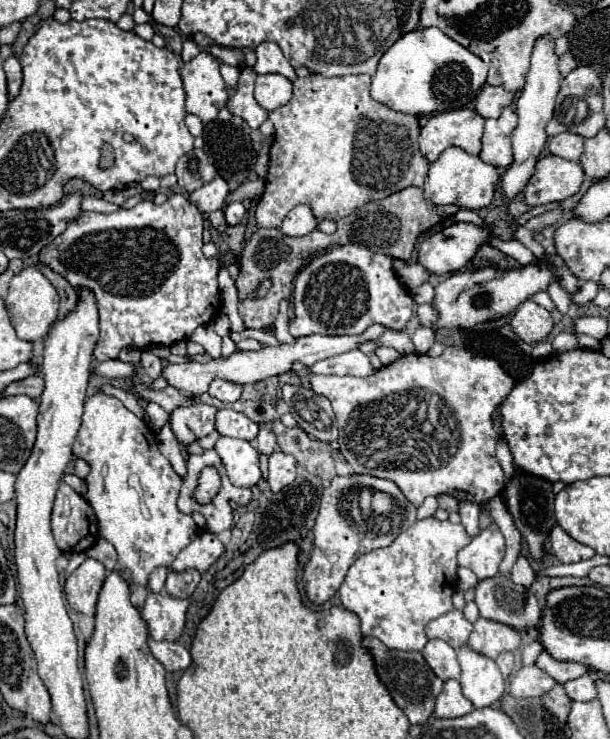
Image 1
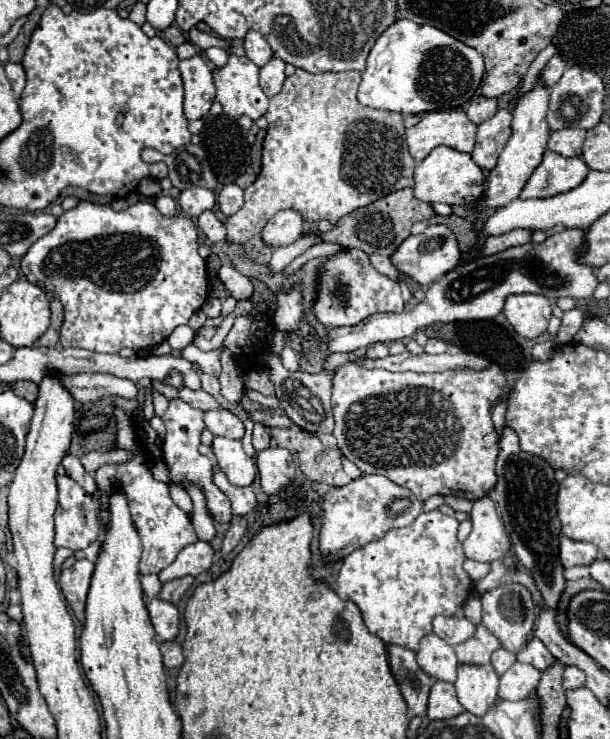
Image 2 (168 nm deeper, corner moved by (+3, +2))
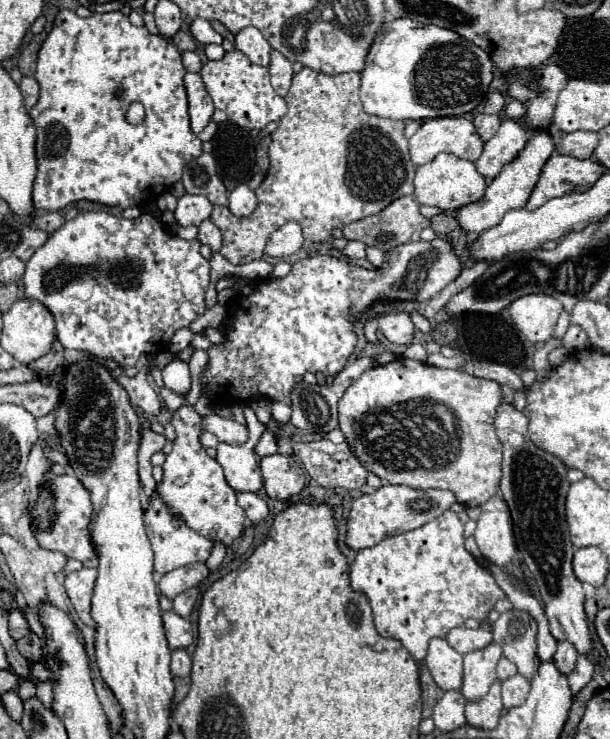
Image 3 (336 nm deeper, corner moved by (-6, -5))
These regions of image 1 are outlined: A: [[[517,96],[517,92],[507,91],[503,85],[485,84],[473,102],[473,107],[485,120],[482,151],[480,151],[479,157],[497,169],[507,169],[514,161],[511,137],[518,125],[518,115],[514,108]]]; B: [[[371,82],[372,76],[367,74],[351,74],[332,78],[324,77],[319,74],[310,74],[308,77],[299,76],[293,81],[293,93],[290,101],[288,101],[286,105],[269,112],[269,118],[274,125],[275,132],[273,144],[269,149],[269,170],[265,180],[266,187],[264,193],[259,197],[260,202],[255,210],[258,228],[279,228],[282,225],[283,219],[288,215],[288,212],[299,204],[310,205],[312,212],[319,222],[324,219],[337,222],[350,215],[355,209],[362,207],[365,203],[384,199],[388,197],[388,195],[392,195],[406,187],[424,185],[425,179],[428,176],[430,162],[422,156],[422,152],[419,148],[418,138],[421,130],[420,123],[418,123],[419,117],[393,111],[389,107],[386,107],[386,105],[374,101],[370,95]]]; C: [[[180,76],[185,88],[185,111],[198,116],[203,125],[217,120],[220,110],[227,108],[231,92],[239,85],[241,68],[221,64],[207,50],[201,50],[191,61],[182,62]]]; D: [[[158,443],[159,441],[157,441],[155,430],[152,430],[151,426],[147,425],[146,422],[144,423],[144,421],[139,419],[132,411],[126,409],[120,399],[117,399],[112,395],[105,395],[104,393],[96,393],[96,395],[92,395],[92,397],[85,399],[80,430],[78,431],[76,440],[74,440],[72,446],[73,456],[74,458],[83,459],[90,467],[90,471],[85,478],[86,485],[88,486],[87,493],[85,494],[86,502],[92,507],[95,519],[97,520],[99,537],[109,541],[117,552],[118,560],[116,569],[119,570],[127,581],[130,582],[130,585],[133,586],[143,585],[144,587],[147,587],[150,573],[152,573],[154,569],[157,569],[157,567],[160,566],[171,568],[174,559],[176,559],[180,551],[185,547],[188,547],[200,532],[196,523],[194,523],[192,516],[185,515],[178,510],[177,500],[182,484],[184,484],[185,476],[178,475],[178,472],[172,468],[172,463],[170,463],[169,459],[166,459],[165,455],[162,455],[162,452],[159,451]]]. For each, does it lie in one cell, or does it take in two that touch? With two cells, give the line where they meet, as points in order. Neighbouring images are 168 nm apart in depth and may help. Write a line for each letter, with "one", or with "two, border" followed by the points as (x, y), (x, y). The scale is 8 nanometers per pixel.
A: two, border (513, 106), (506, 106), (497, 117), (484, 119)
B: one
C: two, border (221, 64), (219, 67), (221, 77), (230, 92)
D: one

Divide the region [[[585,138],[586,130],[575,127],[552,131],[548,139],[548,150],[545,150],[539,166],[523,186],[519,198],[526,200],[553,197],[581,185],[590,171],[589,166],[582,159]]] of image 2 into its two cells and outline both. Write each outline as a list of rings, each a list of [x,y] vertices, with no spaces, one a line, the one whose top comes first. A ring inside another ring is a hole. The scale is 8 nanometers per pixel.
[[[569,127],[552,131],[548,139],[548,150],[563,157],[582,156],[586,130]]]
[[[545,150],[539,166],[523,186],[519,198],[547,198],[571,191],[583,183],[589,171],[582,156],[563,157],[554,151]]]

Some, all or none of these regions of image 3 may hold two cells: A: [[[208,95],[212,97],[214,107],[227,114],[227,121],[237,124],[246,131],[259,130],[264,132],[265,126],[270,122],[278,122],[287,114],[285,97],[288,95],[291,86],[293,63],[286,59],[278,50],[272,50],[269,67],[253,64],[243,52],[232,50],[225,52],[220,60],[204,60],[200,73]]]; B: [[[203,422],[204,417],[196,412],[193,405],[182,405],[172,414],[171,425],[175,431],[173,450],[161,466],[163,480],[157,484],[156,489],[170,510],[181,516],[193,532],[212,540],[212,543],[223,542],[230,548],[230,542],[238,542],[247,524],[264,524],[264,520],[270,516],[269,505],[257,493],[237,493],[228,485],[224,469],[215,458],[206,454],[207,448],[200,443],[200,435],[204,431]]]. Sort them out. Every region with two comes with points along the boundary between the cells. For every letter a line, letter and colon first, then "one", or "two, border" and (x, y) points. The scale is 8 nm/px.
A: two, border (269, 67), (270, 84), (280, 96), (284, 97)
B: two, border (237, 493), (237, 503), (244, 512), (248, 523)

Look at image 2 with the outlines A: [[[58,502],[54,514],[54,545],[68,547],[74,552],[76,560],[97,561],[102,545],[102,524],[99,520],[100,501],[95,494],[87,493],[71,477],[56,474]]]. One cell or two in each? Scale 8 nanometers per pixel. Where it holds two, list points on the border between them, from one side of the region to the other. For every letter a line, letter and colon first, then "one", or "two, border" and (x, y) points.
A: two, border (100, 539), (95, 539), (85, 548), (73, 551)

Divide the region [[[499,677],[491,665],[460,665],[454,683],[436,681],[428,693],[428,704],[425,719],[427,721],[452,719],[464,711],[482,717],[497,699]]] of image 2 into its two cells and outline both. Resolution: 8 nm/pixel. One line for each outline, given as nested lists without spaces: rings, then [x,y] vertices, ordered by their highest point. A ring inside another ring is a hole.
[[[460,665],[454,686],[465,711],[482,717],[497,699],[499,677],[491,665]]]
[[[436,681],[428,693],[425,719],[427,721],[452,719],[464,713],[465,709],[457,699],[454,683]]]

